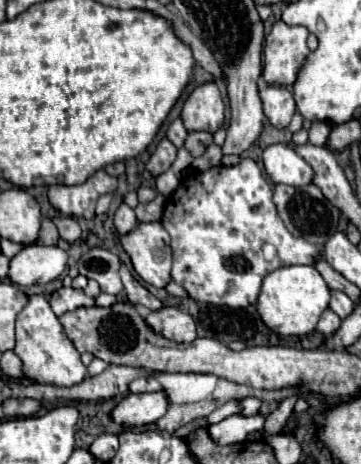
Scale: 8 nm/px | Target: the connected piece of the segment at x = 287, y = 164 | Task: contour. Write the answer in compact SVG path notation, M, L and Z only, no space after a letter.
M270 144L262 154L264 168L274 184L290 184L290 186L306 186L314 178L312 166L296 154L296 150L286 144Z

